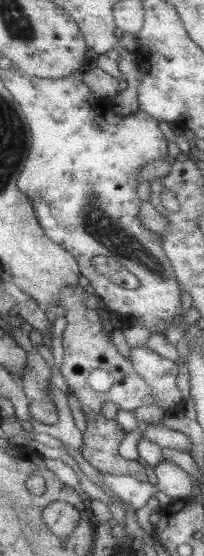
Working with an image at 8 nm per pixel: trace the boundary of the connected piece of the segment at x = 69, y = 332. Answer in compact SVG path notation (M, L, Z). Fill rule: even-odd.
M66 286L62 288L60 295L60 304L65 308L65 325L61 331L59 341L62 343L63 362L58 372L62 375L68 390L73 393L81 406L81 412L85 420L93 420L101 412L102 402L109 401L115 404L119 410L132 412L135 408L141 406L154 406L156 400L152 397L152 390L148 384L139 376L131 366L129 359L122 357L111 343L111 337L108 338L101 331L101 319L97 317L97 311L87 309L83 306L82 300L87 296L83 287ZM93 370L106 370L112 378L111 386L105 392L93 390L88 385L89 374Z

